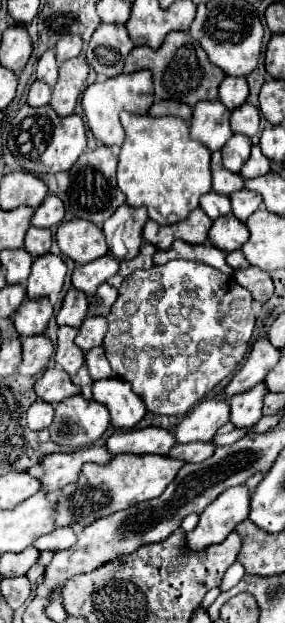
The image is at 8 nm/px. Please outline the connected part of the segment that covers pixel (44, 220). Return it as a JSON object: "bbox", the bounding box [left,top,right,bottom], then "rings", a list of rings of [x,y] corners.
{"bbox":[31,194,65,228],"rings":[[[49,194],[41,202],[41,206],[35,210],[35,214],[31,218],[31,224],[37,226],[37,228],[55,228],[63,220],[63,214],[65,214],[63,200],[59,196]]]}

